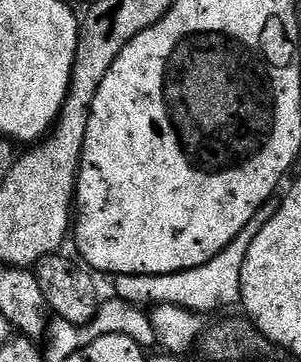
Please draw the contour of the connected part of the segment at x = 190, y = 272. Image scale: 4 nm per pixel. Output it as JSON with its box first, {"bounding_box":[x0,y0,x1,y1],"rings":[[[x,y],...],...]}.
{"bounding_box":[114,206,275,316],"rings":[[[269,206],[262,207],[249,222],[247,228],[240,233],[240,236],[207,264],[201,265],[197,269],[187,269],[183,273],[128,275],[116,279],[114,281],[117,288],[115,290],[116,297],[140,306],[175,305],[201,316],[229,308],[233,304],[234,306],[238,305],[242,290],[242,270],[248,263],[251,244],[255,242],[255,238],[259,234],[264,233],[264,229],[272,223],[275,217],[274,209],[272,212],[270,208]]]}

